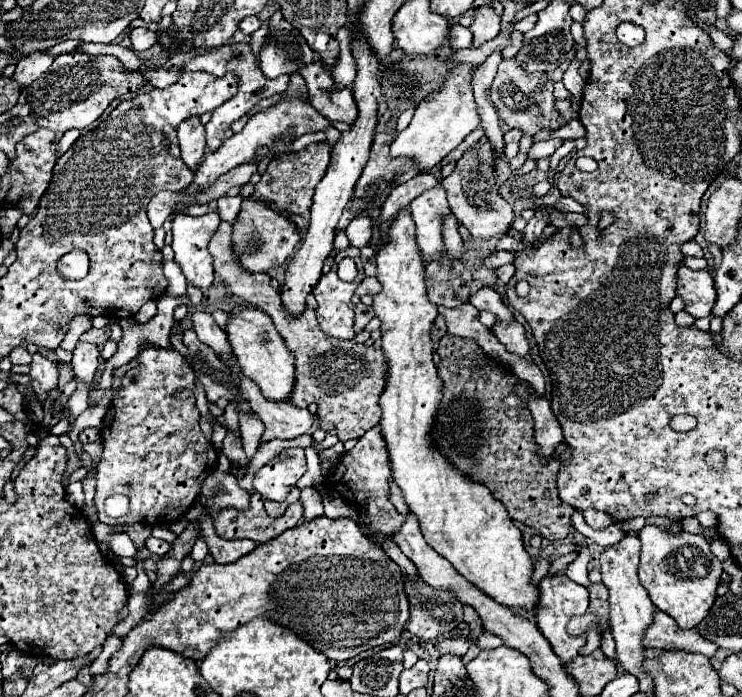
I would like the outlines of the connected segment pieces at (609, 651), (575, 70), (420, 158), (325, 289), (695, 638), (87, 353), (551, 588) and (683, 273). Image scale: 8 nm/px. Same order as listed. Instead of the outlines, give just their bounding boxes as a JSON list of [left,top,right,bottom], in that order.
[[601,628,615,660],[563,58,585,114],[389,64,481,172],[313,268,365,340],[643,610,717,658],[71,342,99,386],[535,574,589,662],[677,266,715,318]]

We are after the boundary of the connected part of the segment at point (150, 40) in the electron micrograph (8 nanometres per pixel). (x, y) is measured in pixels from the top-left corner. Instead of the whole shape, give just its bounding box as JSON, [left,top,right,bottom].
[131,28,157,52]

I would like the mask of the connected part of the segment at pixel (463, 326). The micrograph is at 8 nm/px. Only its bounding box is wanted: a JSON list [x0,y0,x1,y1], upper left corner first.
[439,302,513,368]

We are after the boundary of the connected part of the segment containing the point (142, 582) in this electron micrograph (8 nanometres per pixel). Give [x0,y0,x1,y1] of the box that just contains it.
[128,560,151,594]

